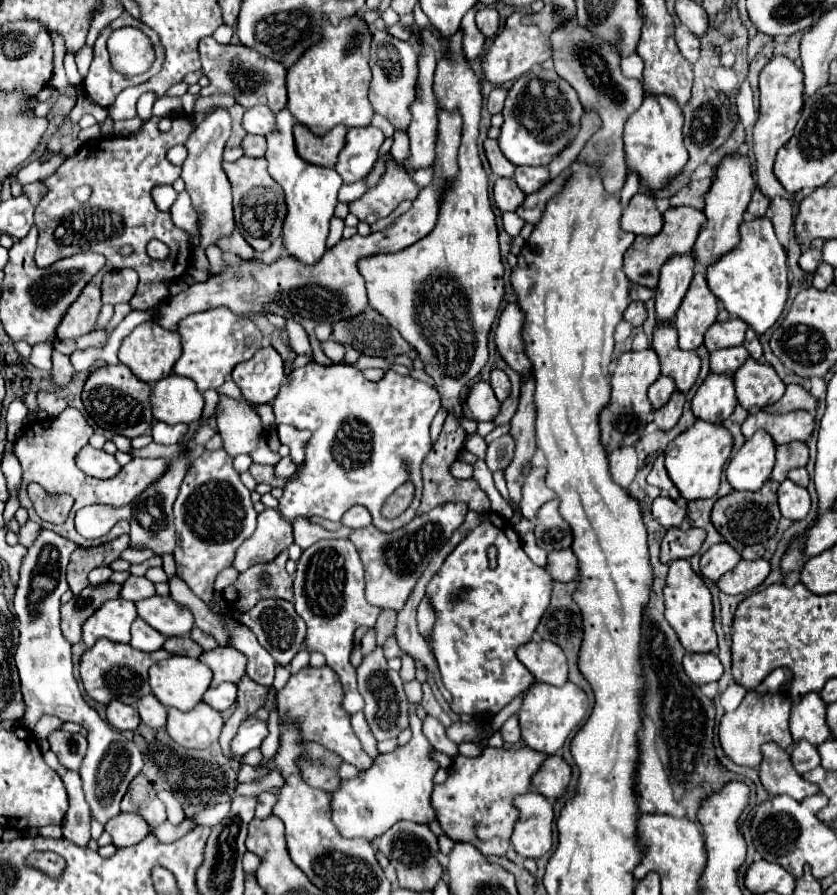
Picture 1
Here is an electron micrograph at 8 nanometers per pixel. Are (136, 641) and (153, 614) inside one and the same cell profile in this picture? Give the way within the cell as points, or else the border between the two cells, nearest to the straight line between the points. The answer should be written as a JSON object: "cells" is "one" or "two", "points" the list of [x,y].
{"cells":"two","points":[[138,616],[146,624],[149,624],[153,629],[156,629],[168,638]]}

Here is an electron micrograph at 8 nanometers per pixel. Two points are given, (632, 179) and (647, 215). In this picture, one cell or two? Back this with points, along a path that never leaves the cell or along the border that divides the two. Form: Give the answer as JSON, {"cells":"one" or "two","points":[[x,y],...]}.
{"cells":"two","points":[[624,208],[627,207],[630,198],[633,198],[635,195],[637,195],[637,193],[640,193],[642,191]]}

